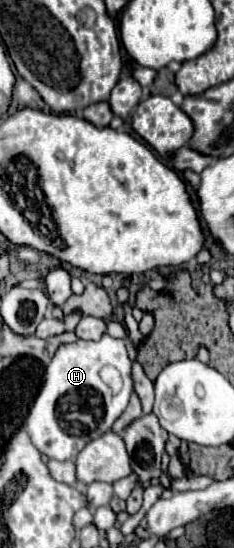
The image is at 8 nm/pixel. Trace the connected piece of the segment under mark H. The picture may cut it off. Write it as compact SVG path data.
M104 333L100 341L78 339L70 345L60 345L54 359L48 363L44 371L42 389L36 395L26 415L26 429L32 439L32 445L40 453L48 455L50 459L60 459L60 461L74 459L92 439L112 429L114 421L124 413L132 391L134 391L132 359L128 357L126 345L122 339L114 339L108 333Z

